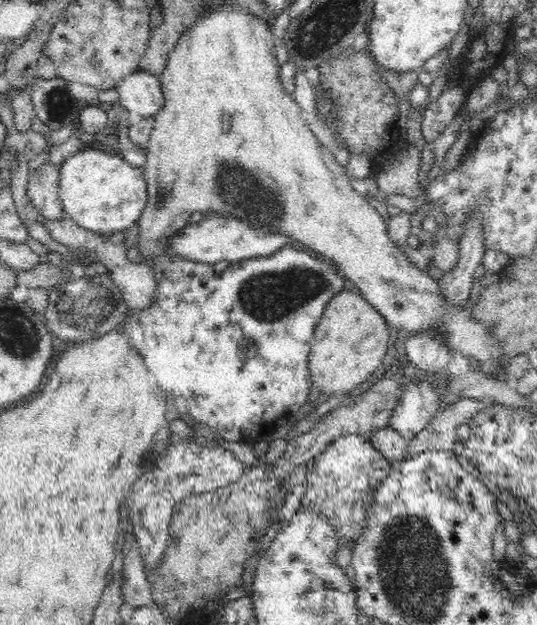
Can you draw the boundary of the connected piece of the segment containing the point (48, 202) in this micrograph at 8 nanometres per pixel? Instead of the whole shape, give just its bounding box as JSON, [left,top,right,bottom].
[27,162,64,220]

